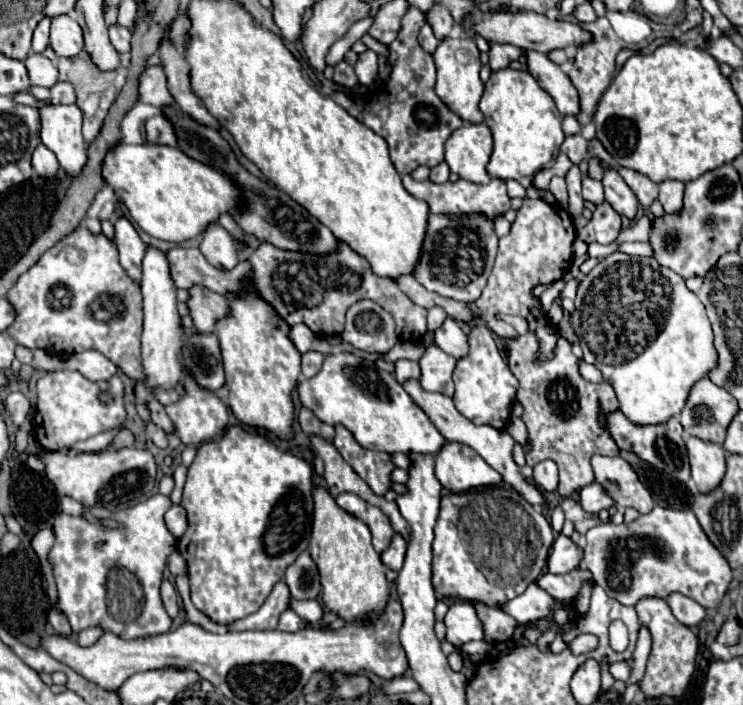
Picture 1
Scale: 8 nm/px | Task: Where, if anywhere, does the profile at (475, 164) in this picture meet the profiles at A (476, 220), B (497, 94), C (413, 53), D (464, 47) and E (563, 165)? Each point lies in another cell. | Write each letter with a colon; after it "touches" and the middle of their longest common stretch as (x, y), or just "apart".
A: apart
B: touches (492, 148)
C: touches (447, 139)
D: touches (473, 123)
E: apart

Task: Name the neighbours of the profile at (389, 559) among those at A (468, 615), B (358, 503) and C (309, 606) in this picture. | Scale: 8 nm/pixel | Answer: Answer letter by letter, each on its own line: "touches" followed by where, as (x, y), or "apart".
A: apart
B: touches (389, 545)
C: apart

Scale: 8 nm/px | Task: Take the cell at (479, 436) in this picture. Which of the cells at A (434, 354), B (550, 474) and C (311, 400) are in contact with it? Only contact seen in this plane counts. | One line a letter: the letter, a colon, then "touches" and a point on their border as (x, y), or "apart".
A: touches (432, 391)
B: touches (538, 486)
C: touches (423, 411)

